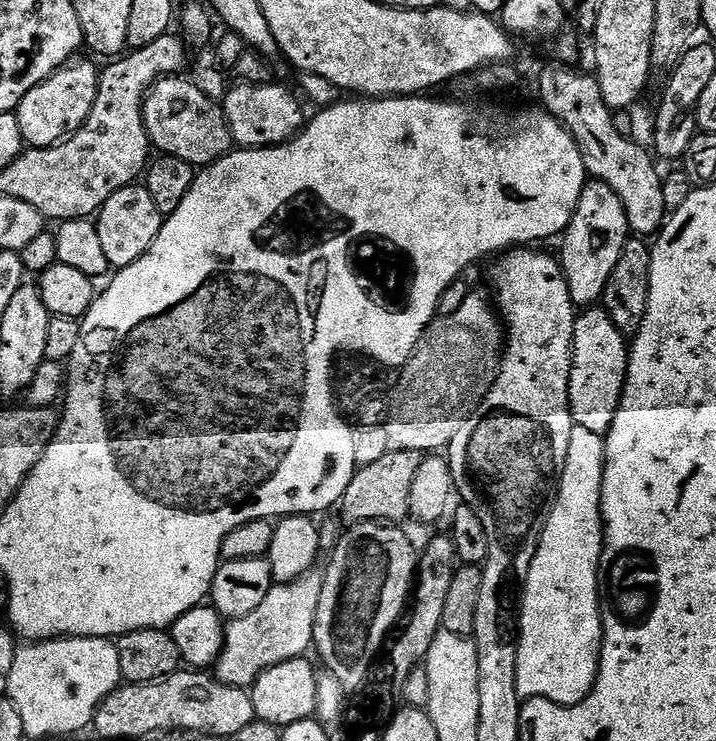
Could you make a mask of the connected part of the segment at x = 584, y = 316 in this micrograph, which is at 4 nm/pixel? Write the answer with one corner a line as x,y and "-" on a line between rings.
603,307
583,309
576,317
572,339
572,369
568,387
568,405
572,411
572,423
582,430
594,430
604,436
614,422
614,414
620,409
622,390
628,373
629,341

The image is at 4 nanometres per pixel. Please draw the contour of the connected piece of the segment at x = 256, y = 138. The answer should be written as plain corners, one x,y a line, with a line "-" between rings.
279,82
271,84
237,83
222,99
226,122
230,126
233,145
241,149
272,148
275,144
287,144
300,133
306,123
304,108
296,101
297,93
283,88

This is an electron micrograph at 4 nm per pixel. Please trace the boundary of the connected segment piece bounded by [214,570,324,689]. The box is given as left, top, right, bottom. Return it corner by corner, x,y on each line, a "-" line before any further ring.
320,570
308,572
292,584
276,584
270,590
270,594
266,594
262,606
258,606
258,610
254,610
254,614
246,614
246,618
231,621
224,630
224,649
220,651
220,657
217,658
214,665
216,679
230,686
251,689
254,681
266,670
287,660
301,659
307,653
304,651
307,648
309,651
314,644
312,635
316,625
318,602
322,598
323,585
324,573

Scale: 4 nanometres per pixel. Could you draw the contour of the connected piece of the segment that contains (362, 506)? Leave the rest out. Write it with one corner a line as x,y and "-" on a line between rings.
389,450
378,462
370,462
365,468
357,467
346,494
340,499
338,512
344,515
345,525
391,524
399,525
400,520
409,519
411,487
414,476
418,474
422,456
418,452
394,452

